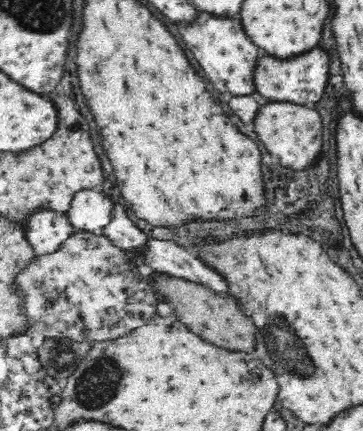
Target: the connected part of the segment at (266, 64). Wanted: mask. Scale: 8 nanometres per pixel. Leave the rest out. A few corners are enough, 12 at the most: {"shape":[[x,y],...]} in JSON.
{"shape":[[319,48],[289,60],[261,56],[261,98],[317,102],[329,76]]}

